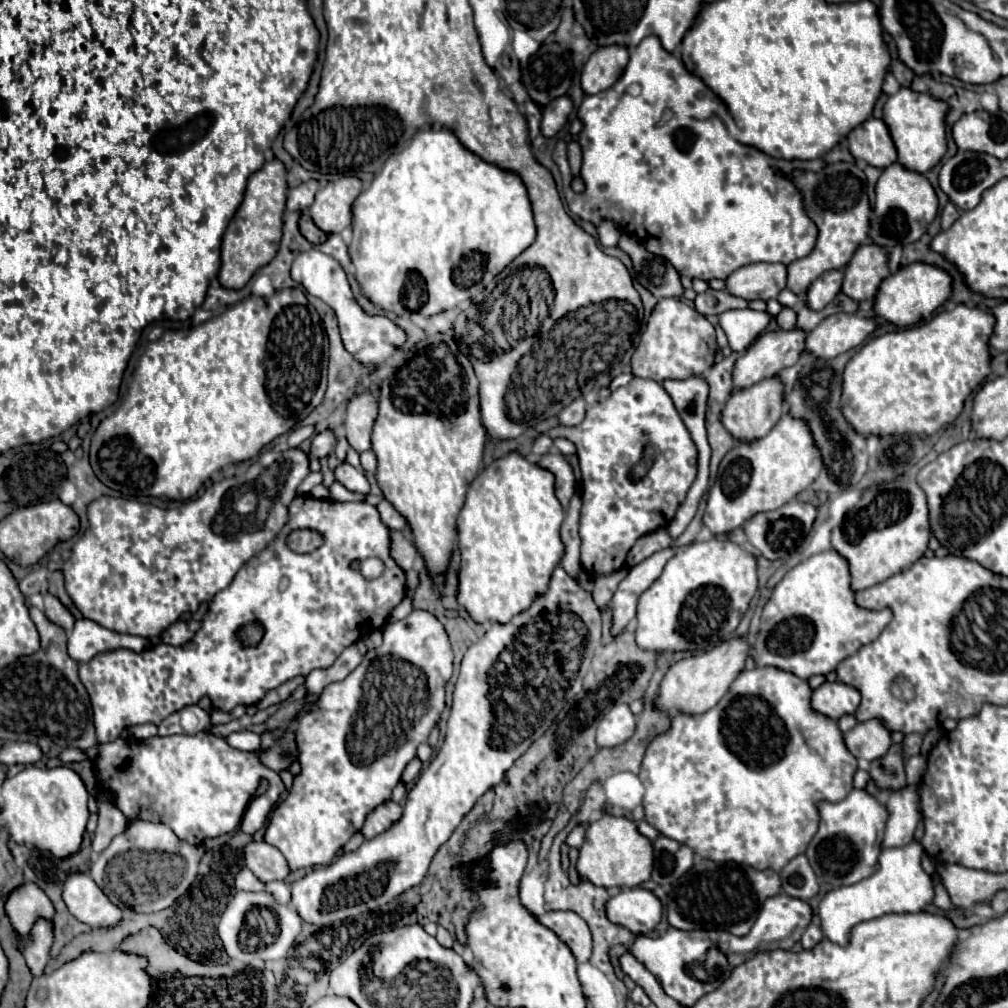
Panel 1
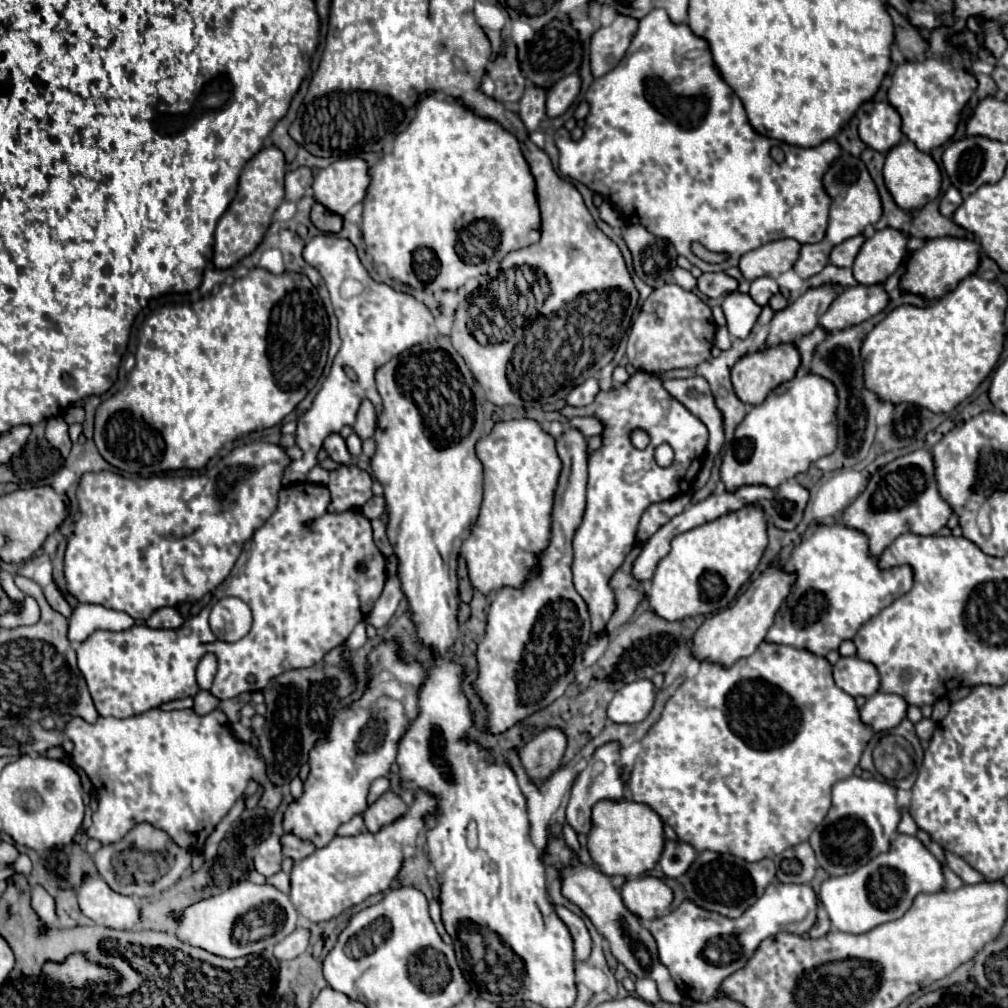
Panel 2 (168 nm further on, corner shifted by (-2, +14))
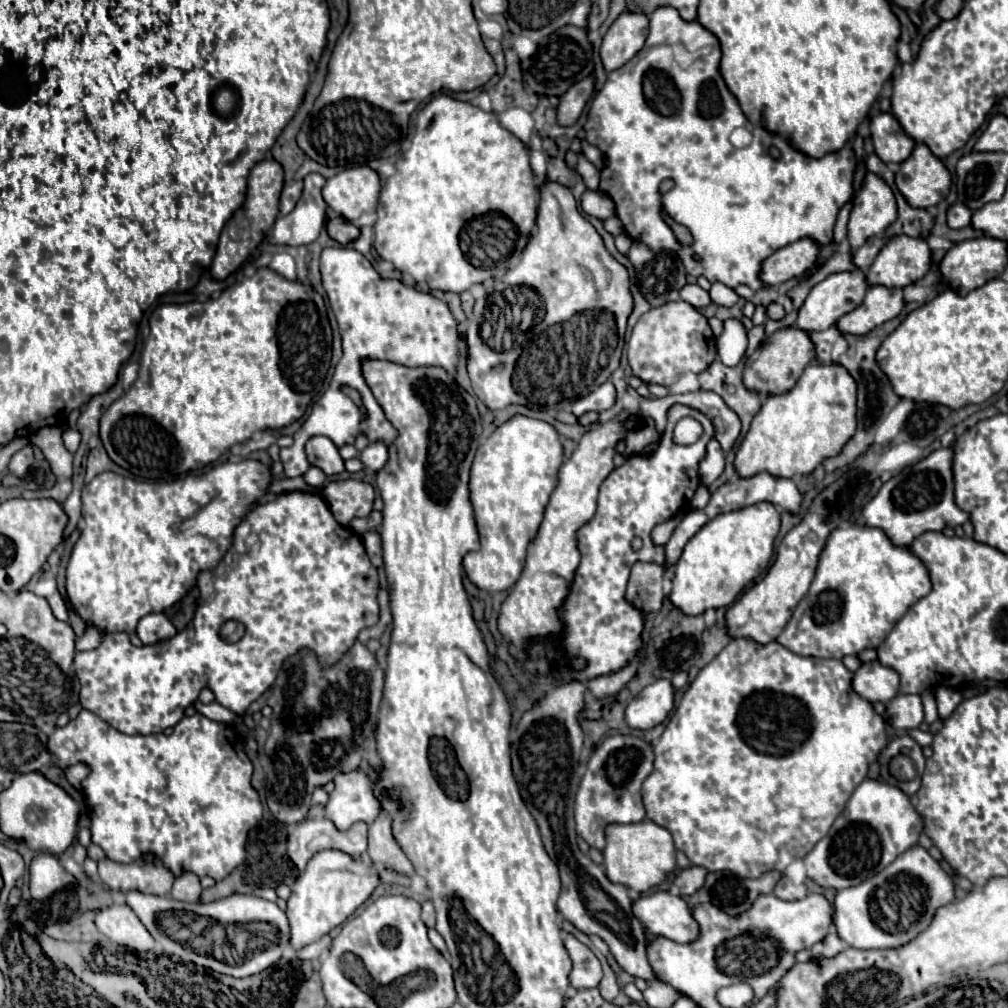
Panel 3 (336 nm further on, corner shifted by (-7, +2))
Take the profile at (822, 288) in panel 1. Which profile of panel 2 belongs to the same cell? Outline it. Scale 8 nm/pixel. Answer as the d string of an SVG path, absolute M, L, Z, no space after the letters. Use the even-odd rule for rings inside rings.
M857 235L853 239L847 239L843 241L841 245L837 245L831 255L829 255L829 263L835 265L835 267L851 267L853 261L855 261L855 255L859 253L859 247L863 245L865 237L863 235Z

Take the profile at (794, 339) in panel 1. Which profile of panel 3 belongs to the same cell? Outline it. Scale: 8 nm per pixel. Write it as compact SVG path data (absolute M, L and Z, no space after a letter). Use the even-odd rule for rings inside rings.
M860 269L854 271L842 271L842 273L832 273L828 275L824 281L820 281L818 285L812 287L806 303L802 305L798 319L796 319L796 327L804 329L804 331L824 331L830 325L834 325L842 315L850 313L852 309L856 309L862 301L864 295L868 291L868 281L866 281L866 273Z

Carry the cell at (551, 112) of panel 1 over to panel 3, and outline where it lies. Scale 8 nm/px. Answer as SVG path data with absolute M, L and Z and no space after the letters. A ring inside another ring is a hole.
M594 77L578 81L576 85L572 85L572 89L568 89L568 93L560 97L560 105L558 105L558 123L560 125L574 125L578 121L588 99L594 93L594 83L596 83Z

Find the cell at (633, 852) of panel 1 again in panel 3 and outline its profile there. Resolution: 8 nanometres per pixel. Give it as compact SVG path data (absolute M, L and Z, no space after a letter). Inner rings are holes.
M650 819L628 823L628 825L608 825L606 827L606 847L604 847L604 867L612 883L620 883L638 893L644 893L662 881L676 869L676 849L672 835L652 823Z

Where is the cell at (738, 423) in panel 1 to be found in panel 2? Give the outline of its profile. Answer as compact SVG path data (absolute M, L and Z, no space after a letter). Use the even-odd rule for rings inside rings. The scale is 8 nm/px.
M779 345L779 349L767 349L767 353L751 353L743 357L743 361L737 361L735 369L731 369L731 381L735 395L749 405L759 405L767 399L767 395L779 387L781 383L787 383L795 377L795 371L799 367L799 353L795 345Z

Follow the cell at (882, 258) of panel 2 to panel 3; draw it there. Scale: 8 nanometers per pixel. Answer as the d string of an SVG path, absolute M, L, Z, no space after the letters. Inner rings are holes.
M896 235L884 245L866 273L870 285L906 287L922 279L932 263L932 251L922 237Z

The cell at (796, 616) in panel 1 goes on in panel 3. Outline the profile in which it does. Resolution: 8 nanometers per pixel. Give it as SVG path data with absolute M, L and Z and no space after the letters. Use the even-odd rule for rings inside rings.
M844 525L830 533L808 595L796 605L778 643L796 655L834 657L876 649L896 621L932 589L926 565L910 547L896 547L878 527Z

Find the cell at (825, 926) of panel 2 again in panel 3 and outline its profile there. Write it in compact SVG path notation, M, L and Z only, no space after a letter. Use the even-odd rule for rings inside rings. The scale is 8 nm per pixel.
M830 929L830 933L820 943L816 943L810 951L812 951L812 957L818 959L818 957L834 957L834 955L842 953L844 949L846 949L846 943L838 937L838 933L834 929Z

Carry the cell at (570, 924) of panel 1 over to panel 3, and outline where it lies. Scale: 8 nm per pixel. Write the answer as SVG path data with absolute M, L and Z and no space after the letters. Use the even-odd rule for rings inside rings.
M562 931L562 941L572 959L572 971L568 975L570 985L574 989L598 987L602 981L602 967L600 967L600 961L596 959L596 955L570 933Z

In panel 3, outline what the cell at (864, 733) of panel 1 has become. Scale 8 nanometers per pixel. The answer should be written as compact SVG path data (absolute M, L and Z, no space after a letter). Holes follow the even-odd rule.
M898 695L888 703L888 717L898 731L914 729L924 721L924 707L920 695Z

